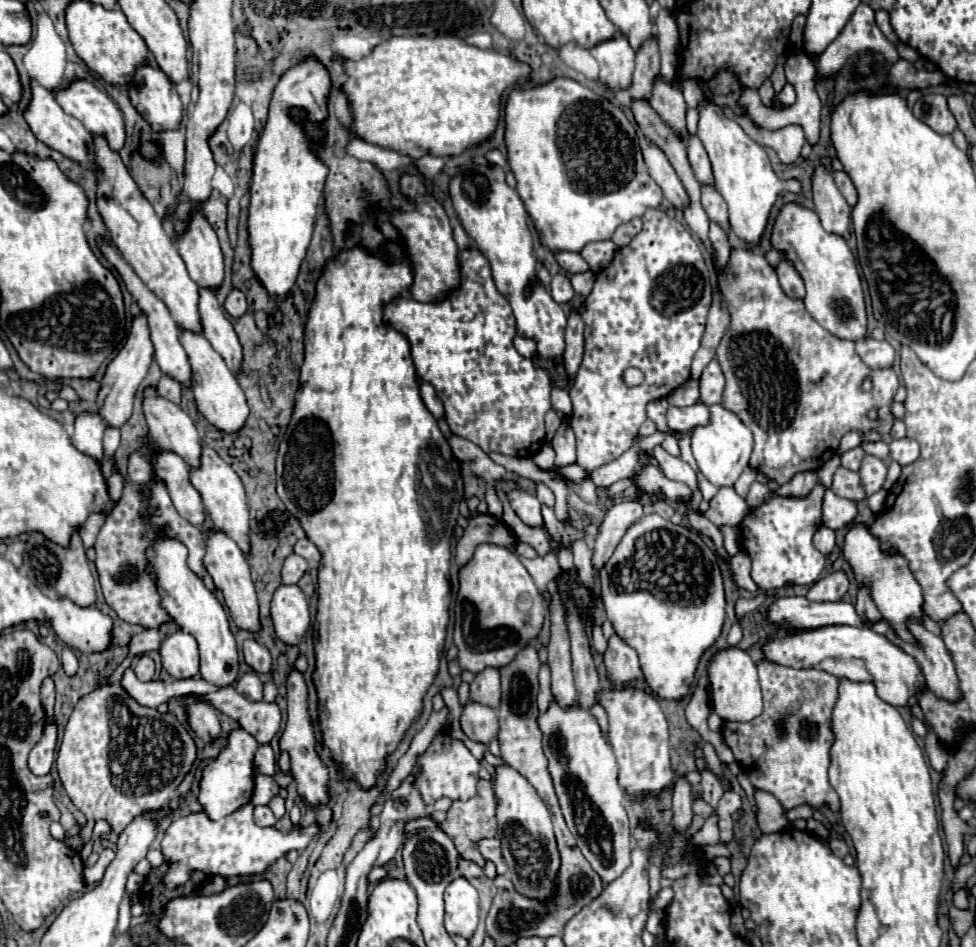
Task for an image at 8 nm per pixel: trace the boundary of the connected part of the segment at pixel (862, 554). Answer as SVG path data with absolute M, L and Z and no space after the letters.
M855 526L847 532L845 546L843 546L843 556L847 558L847 562L855 570L857 582L859 584L871 584L871 588L873 588L871 594L873 594L873 600L879 606L879 612L883 614L885 620L889 620L893 624L899 638L911 640L911 634L905 628L905 620L907 618L915 618L915 620L921 618L921 614L923 614L923 608L921 608L923 594L921 594L921 586L917 584L917 580L909 572L905 558L899 556L899 554L881 552L879 540L865 526Z

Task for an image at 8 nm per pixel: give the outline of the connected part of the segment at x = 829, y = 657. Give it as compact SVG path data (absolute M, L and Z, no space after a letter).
M821 626L811 630L787 630L783 636L769 640L763 646L763 654L769 662L781 666L817 668L851 682L871 682L875 684L879 698L891 706L907 706L909 696L919 694L925 686L925 678L915 658L891 644L885 636L875 634L871 628Z

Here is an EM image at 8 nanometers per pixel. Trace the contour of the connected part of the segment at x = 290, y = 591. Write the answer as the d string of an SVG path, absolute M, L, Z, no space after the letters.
M283 584L281 588L277 588L271 600L271 620L275 626L275 634L285 644L301 642L311 624L311 614L307 596L301 592L297 584L293 586Z

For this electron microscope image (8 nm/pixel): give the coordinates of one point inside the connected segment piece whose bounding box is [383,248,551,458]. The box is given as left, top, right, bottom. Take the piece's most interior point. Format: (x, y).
(463, 345)

